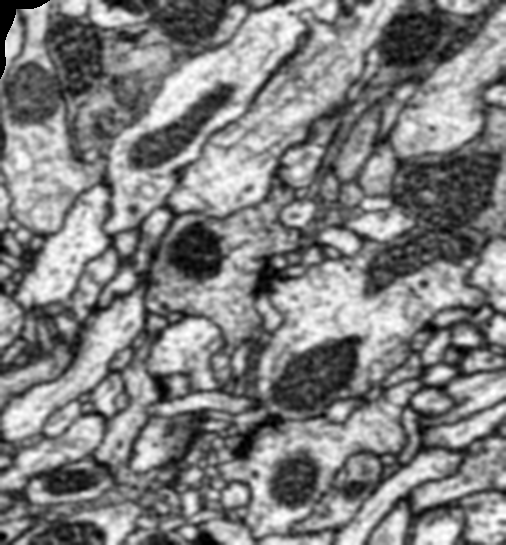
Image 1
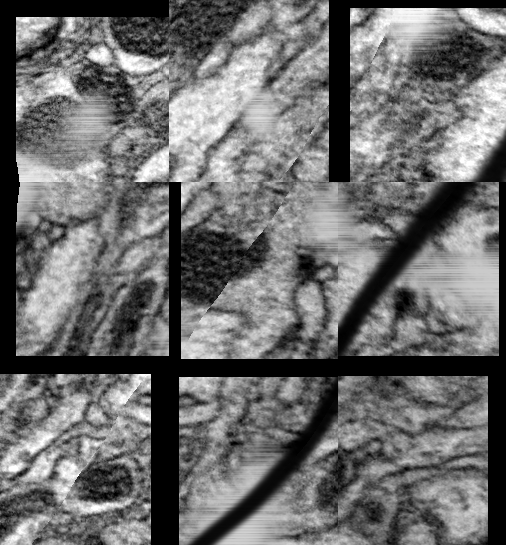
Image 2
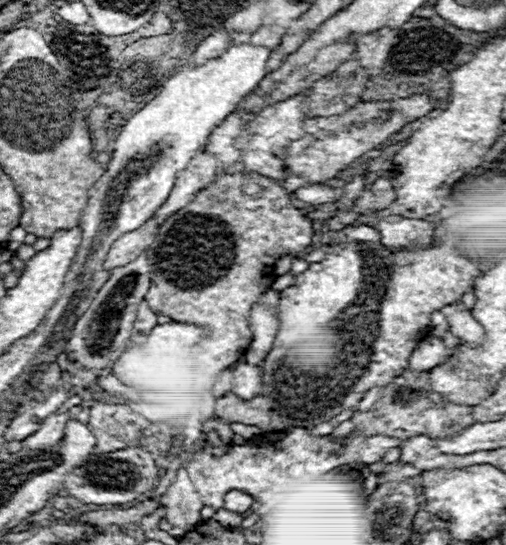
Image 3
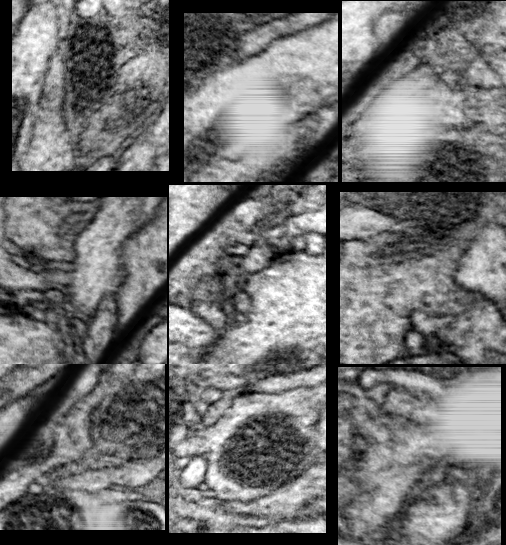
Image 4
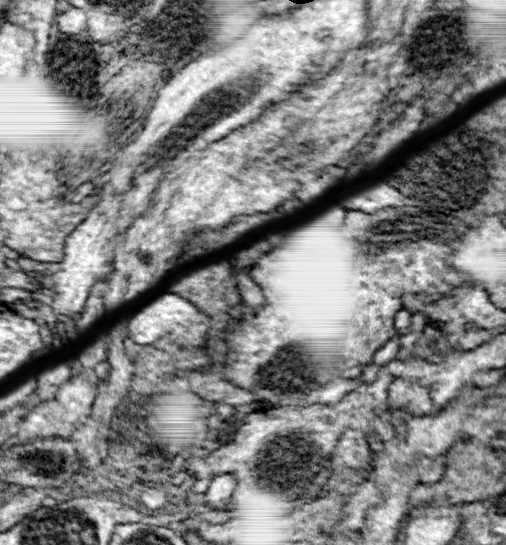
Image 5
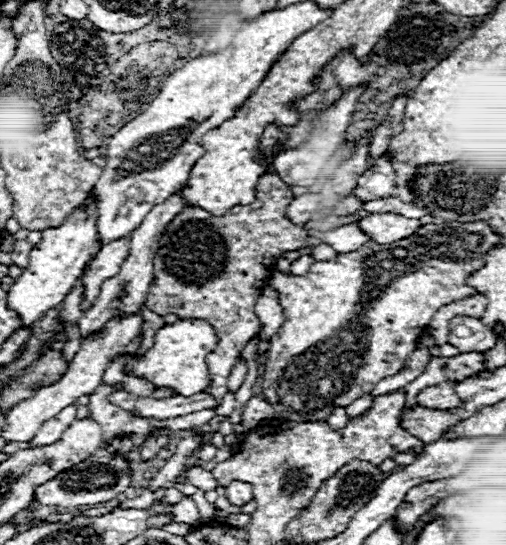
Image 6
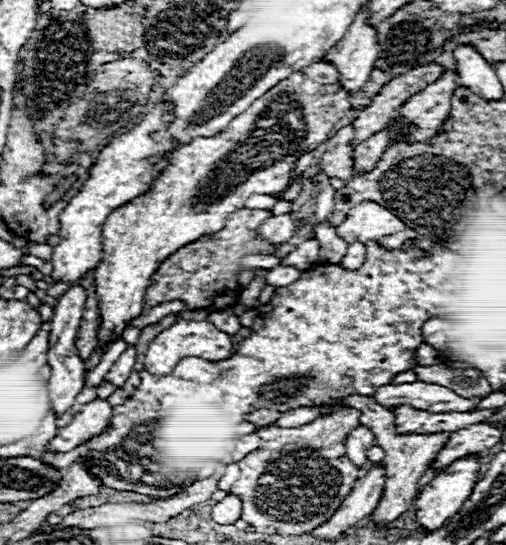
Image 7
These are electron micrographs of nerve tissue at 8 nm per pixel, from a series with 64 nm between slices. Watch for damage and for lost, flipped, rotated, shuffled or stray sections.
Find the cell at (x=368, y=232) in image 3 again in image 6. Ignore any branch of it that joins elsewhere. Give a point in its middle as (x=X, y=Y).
(x=348, y=239)

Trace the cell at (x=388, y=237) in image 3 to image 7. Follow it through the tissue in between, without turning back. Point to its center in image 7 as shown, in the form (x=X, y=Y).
(x=369, y=222)

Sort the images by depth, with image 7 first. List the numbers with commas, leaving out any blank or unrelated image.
7, 4, 5, 1, 6, 2, 3

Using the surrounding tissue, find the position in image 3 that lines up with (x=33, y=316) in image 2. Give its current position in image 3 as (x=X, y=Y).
(x=18, y=308)

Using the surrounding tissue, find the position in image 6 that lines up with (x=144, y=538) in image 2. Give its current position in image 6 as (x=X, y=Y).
(x=144, y=527)

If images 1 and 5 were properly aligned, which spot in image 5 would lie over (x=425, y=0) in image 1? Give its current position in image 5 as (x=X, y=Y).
(x=455, y=0)

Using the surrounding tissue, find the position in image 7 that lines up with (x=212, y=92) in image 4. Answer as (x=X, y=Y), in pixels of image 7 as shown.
(x=198, y=75)

